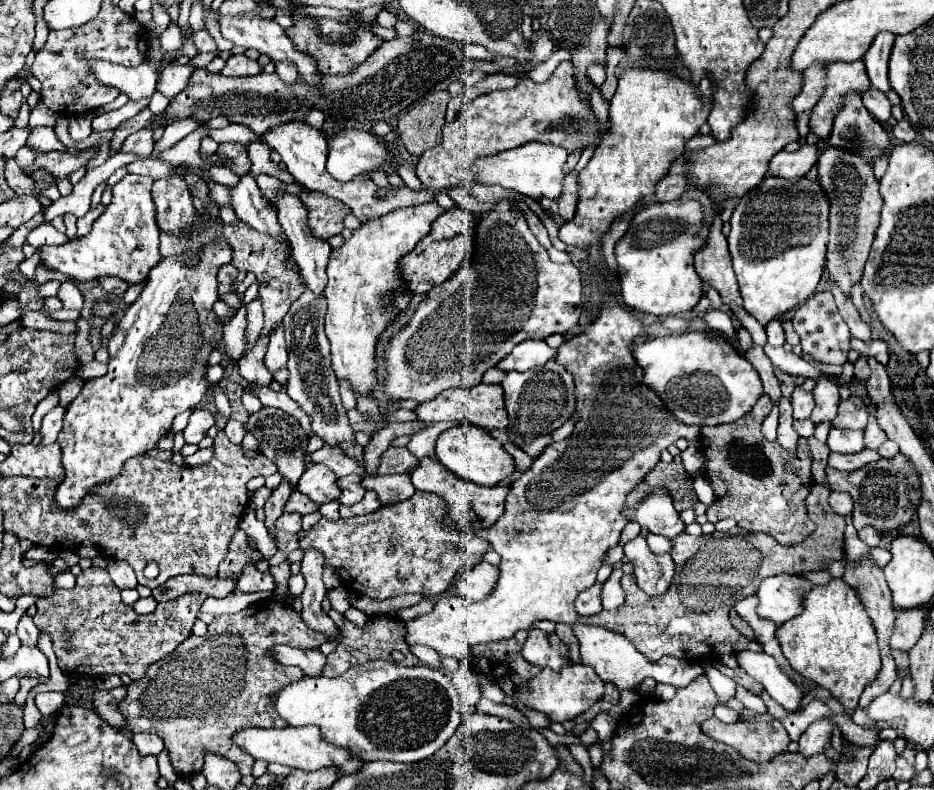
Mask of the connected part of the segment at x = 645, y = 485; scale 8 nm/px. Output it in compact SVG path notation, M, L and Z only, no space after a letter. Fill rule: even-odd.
M657 462L657 466L645 476L645 482L639 484L639 488L635 488L633 492L629 492L627 496L627 502L625 504L637 504L637 494L645 494L653 488L665 488L669 490L669 494L675 498L675 508L677 512L685 510L683 506L691 506L695 500L677 500L681 496L695 496L693 494L693 488L691 488L691 480L689 476L685 474L685 470L677 464L677 462L671 462L671 464L665 464L665 462Z

